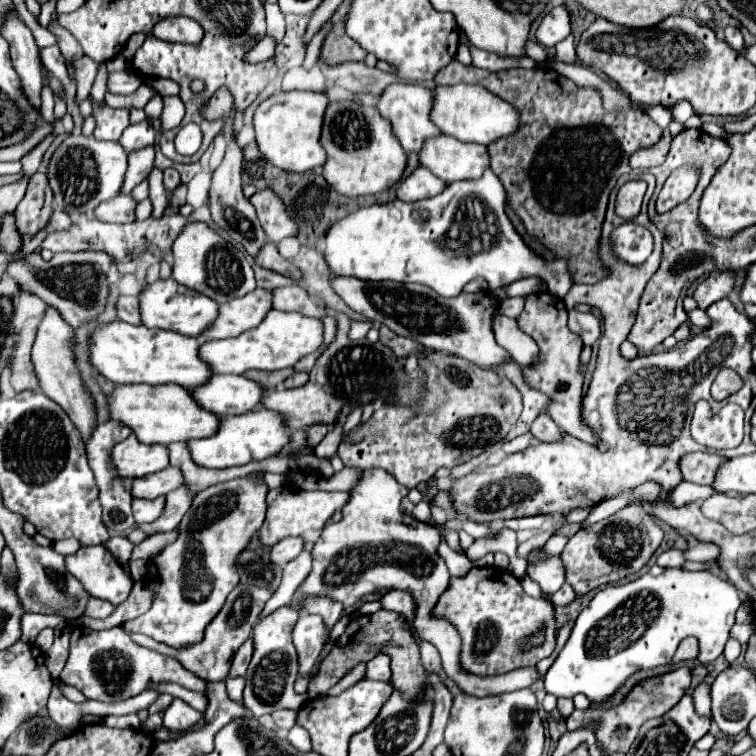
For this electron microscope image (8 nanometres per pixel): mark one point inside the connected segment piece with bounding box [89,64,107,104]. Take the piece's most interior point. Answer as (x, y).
(98, 91)

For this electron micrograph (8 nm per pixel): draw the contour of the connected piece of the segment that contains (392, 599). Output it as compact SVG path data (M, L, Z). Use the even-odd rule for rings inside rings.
M391 590L385 598L381 598L383 608L403 614L409 622L415 618L415 600L409 590Z

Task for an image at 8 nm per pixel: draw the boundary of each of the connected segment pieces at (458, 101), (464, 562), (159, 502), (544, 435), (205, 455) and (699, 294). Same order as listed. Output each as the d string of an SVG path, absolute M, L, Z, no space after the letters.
M473 84L437 86L433 90L433 106L429 118L443 134L449 134L461 142L475 142L483 146L517 130L517 110L505 100L493 96L489 90Z
M445 540L441 542L439 552L441 552L441 556L445 558L445 562L447 562L447 568L449 568L451 576L465 576L465 574L471 570L471 562L469 562L469 558L465 558L465 556L461 556L461 554L453 552L453 550L447 546L447 542L445 542Z
M159 496L155 500L133 500L133 516L137 524L155 522L165 508L165 496Z
M541 414L533 422L531 434L537 442L559 442L559 440L563 440L563 430L551 420L549 414Z
M257 408L257 410L245 412L241 416L223 416L219 420L219 430L215 432L215 436L201 438L201 440L189 440L187 448L189 448L191 460L197 466L221 470L221 468L231 468L231 466L243 466L251 460L271 458L287 442L289 442L289 436L287 436L281 416L277 412Z
M713 272L705 282L701 282L693 294L701 310L707 310L713 302L727 298L733 288L733 274L731 272Z

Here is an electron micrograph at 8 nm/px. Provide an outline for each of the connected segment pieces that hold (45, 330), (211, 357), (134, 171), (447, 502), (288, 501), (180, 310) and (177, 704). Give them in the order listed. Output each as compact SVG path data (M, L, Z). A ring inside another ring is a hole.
M47 308L47 314L37 332L37 340L33 344L33 364L35 364L35 374L39 378L41 390L67 412L67 416L79 428L83 440L87 440L89 432L93 432L93 428L95 428L95 408L93 408L93 400L91 400L87 388L83 386L81 376L75 368L73 352L69 348L71 334L73 334L73 328L69 324L65 324L61 320L61 316L57 316L57 312L53 312L53 308Z
M271 310L257 328L251 328L235 338L211 340L201 344L199 356L213 374L245 374L247 370L281 370L293 366L299 358L317 350L323 342L323 324L317 318L307 318L293 312Z
M147 146L129 154L129 166L125 172L123 186L121 186L121 194L129 194L143 178L149 176L149 172L153 170L153 158L155 158L153 146Z
M441 490L441 492L438 493L435 498L435 503L447 511L447 515L450 519L457 519L457 514L455 514L451 502L451 494L447 492L447 490Z
M291 486L269 490L267 516L259 530L259 540L263 546L273 546L287 536L303 536L307 530L321 530L333 512L345 506L345 500L349 500L349 492L307 492Z
M159 278L157 282L143 286L143 290L139 294L139 312L141 312L141 322L147 328L173 330L183 336L199 336L215 320L217 302L213 302L205 294L193 292L193 290L177 284L173 278L167 278L167 280Z
M173 700L173 704L163 714L163 726L171 732L187 732L191 726L195 726L203 718L201 712L193 710L183 700Z

